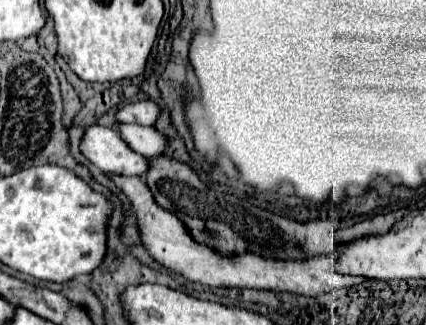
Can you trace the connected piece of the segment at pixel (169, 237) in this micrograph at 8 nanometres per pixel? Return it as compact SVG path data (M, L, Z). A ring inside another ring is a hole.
M105 174L109 180L121 188L121 192L129 198L141 244L145 246L147 254L163 264L165 268L171 268L179 274L183 274L187 280L205 284L205 286L231 286L231 288L259 288L259 290L273 290L273 292L289 292L295 296L319 296L327 294L331 290L347 288L363 284L371 278L363 276L351 276L351 274L339 274L335 266L331 266L329 256L319 256L303 262L279 262L269 258L259 258L255 254L243 254L235 258L223 258L221 254L215 254L213 250L207 250L207 246L199 246L187 230L183 230L183 224L173 214L163 212L159 206L155 206L155 200L151 198L151 192L147 190L145 182L139 176L123 176L123 174Z

